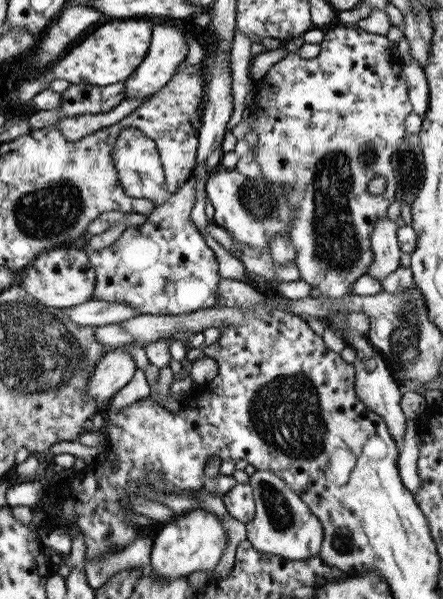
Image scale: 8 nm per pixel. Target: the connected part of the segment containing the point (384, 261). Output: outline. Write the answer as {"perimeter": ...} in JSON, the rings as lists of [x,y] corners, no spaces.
{"perimeter":[[[387,214],[376,222],[371,232],[373,261],[366,273],[368,276],[382,281],[392,270],[400,266],[402,250],[398,246],[398,228],[396,221],[390,220]]]}

